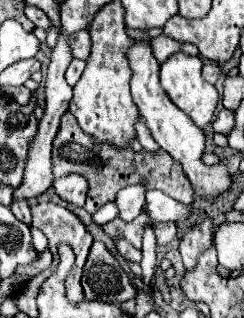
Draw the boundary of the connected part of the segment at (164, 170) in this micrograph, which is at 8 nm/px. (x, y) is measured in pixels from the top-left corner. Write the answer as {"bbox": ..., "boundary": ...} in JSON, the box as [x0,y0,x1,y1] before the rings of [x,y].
{"bbox":[52,112,194,214],"boundary":[[[66,112],[62,116],[62,124],[60,124],[60,130],[54,140],[52,162],[54,162],[54,176],[56,178],[68,176],[68,174],[80,174],[88,180],[90,214],[94,214],[106,202],[114,202],[116,192],[120,188],[130,186],[130,184],[142,184],[146,190],[154,190],[154,188],[162,190],[164,194],[180,200],[180,202],[192,204],[192,200],[194,200],[192,186],[188,184],[180,164],[176,164],[172,160],[172,156],[168,156],[164,150],[134,152],[128,148],[116,148],[116,146],[112,148],[112,144],[98,142],[98,140],[94,140],[94,136],[88,136],[86,132],[82,132],[82,128],[78,126],[76,118],[70,112]]]}

